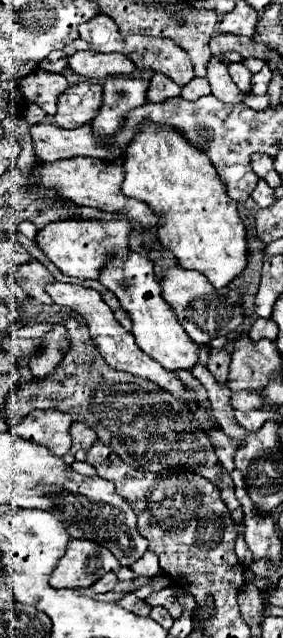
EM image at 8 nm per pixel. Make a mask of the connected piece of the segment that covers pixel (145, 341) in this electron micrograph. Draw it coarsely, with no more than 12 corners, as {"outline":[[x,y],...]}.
{"outline":[[131,251],[99,281],[131,315],[143,353],[191,371],[189,339],[149,259]]}

